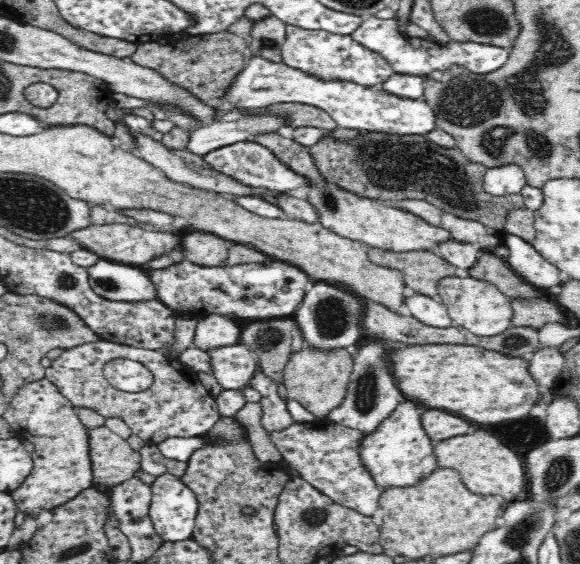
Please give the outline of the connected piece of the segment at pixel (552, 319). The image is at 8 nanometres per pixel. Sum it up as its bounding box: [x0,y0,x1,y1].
[512,298,564,329]

